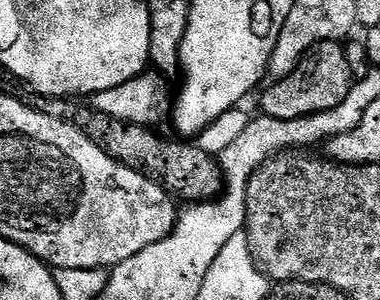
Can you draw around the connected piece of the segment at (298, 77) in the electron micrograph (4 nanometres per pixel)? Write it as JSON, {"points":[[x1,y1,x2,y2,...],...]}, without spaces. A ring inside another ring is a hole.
{"points":[[338,41,318,43,299,61,296,69,279,83,270,83,262,95,261,114,276,117,280,121,292,121,316,113,336,109,355,85,352,69,348,69,348,57,344,57,344,46]]}

